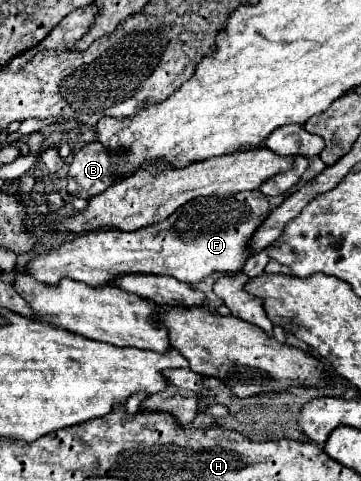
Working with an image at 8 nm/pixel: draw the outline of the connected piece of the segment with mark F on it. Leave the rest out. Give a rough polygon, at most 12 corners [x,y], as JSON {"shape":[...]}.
{"shape":[[260,190],[194,198],[164,222],[96,230],[26,270],[90,286],[126,272],[196,284],[240,272]]}

